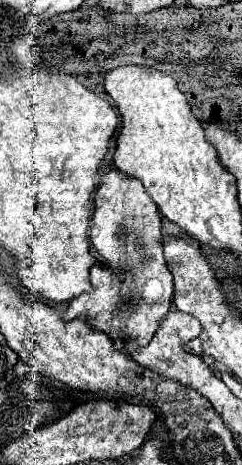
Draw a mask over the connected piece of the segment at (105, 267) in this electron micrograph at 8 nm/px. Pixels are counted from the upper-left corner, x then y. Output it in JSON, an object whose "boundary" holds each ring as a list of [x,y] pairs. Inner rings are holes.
{"boundary":[[[110,167],[94,193],[90,239],[100,261],[90,269],[92,291],[74,297],[64,319],[70,321],[88,315],[92,327],[108,333],[110,339],[136,337],[140,345],[148,345],[160,319],[170,311],[174,297],[172,273],[164,261],[160,235],[160,213],[156,203],[146,195],[142,181]],[[116,305],[126,307],[120,309]]]}

